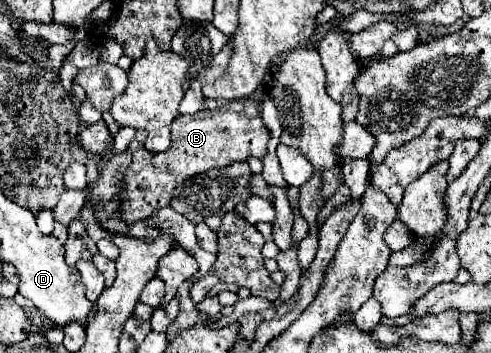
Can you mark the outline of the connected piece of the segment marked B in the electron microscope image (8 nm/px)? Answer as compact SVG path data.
M239 99L223 103L215 111L180 115L171 125L171 149L165 153L149 153L141 143L132 141L128 147L132 155L131 165L123 175L123 221L133 223L139 219L147 219L157 209L167 207L177 185L193 175L209 169L223 169L251 157L263 159L267 155L271 133L261 119L259 105L261 103L253 99Z

